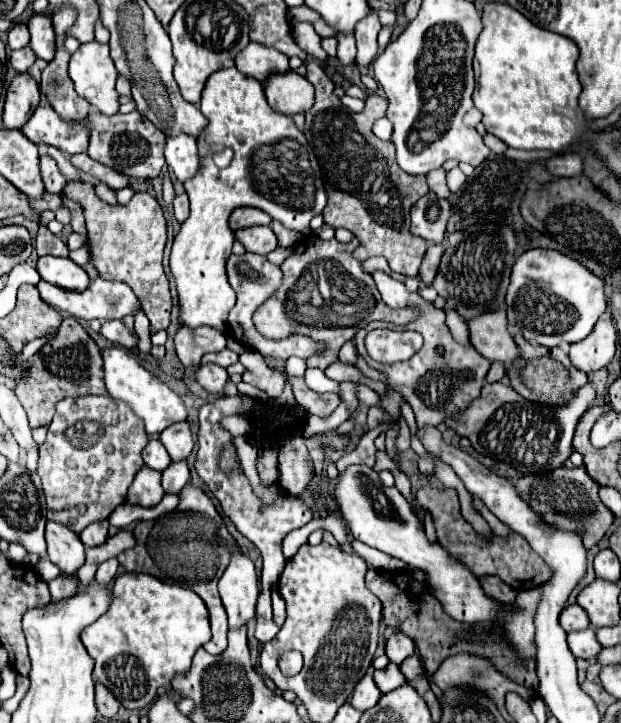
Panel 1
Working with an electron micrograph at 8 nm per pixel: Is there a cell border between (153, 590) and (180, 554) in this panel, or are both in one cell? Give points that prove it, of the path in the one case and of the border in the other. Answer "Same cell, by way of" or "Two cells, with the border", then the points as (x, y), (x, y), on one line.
Two cells, with the border (126, 572), (144, 573), (156, 577), (162, 582), (177, 584), (197, 593), (207, 606), (212, 631), (211, 640), (205, 643), (202, 648)

